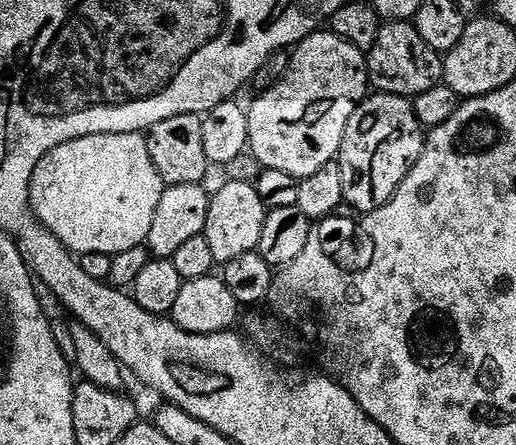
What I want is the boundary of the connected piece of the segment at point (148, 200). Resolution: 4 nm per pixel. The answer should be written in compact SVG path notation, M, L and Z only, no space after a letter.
M108 151L104 157L91 156L88 160L79 160L76 164L71 164L68 168L61 169L60 172L44 186L43 193L41 193L40 196L38 193L37 219L39 223L42 224L51 235L60 240L70 252L76 248L79 248L79 252L116 252L119 251L119 249L131 247L133 244L136 244L136 240L142 240L143 236L148 233L146 224L151 224L151 212L155 212L155 202L159 200L159 185L161 182L162 176L158 173L157 166L151 161L150 155L143 154L143 156L138 156L134 151L128 155L114 155Z

